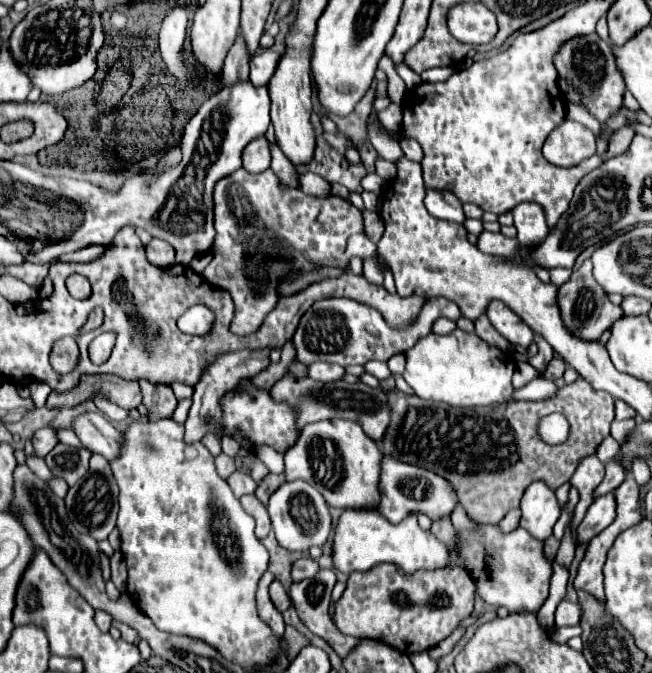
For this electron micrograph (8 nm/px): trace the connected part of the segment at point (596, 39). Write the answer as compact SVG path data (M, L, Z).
M596 32L574 36L566 40L560 50L554 56L554 66L560 74L560 78L570 80L570 84L582 94L584 106L588 112L592 112L598 120L606 120L610 114L614 114L622 106L622 94L624 94L624 76L620 68L616 66L614 52L608 42L604 42Z

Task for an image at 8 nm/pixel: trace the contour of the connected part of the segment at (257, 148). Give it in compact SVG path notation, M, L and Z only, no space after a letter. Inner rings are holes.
M258 136L244 148L242 166L248 172L264 172L266 168L270 168L270 158L270 142L266 140L266 136Z

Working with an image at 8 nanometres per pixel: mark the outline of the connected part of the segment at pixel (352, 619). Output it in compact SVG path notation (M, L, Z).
M382 564L368 574L350 574L346 590L336 602L334 624L344 634L378 640L410 656L448 638L472 614L474 596L476 586L460 568L400 574L396 566Z

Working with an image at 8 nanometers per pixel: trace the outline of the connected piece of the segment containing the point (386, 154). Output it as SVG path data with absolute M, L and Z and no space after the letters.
M370 128L368 138L370 138L372 146L378 150L378 154L380 154L384 160L398 162L400 158L404 158L404 152L402 152L400 144L394 142L394 140L390 140L390 138L386 138L386 134L378 132L378 128Z

